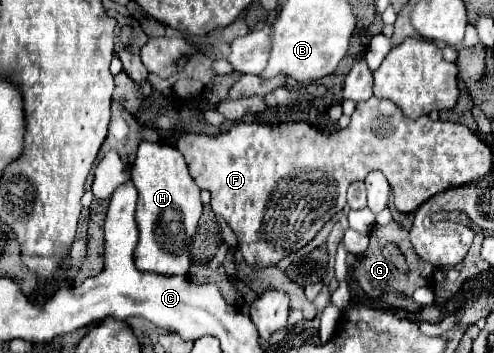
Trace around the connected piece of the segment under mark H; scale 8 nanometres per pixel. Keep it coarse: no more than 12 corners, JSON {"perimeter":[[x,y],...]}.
{"perimeter":[[141,143],[135,267],[187,275],[203,205],[179,149]]}

